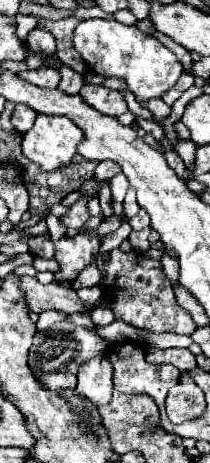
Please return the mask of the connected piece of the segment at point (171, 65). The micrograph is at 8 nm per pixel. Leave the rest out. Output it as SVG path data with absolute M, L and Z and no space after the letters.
M88 19L74 31L74 49L82 55L86 65L104 77L120 77L138 101L162 97L182 75L182 63L156 37L142 33L138 27L128 27L116 19Z

